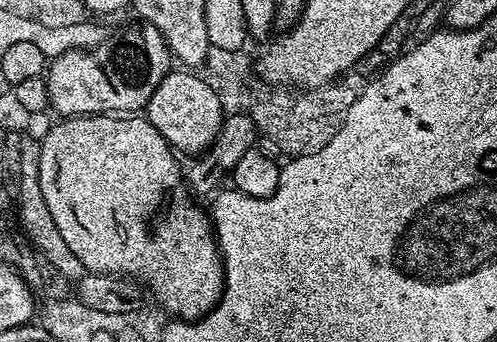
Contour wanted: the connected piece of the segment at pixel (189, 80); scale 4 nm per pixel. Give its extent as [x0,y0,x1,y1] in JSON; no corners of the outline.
[145,68,225,156]

